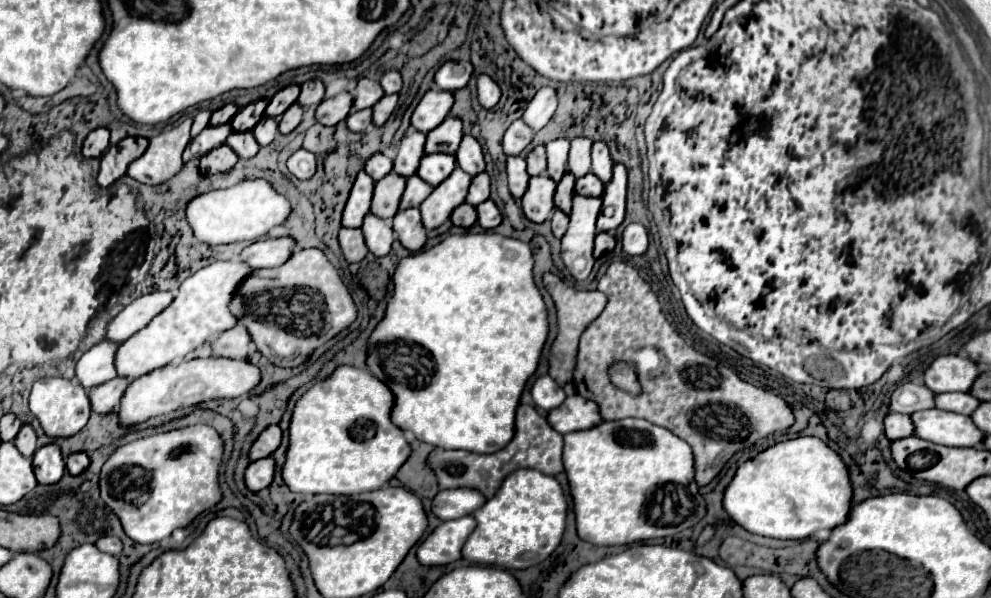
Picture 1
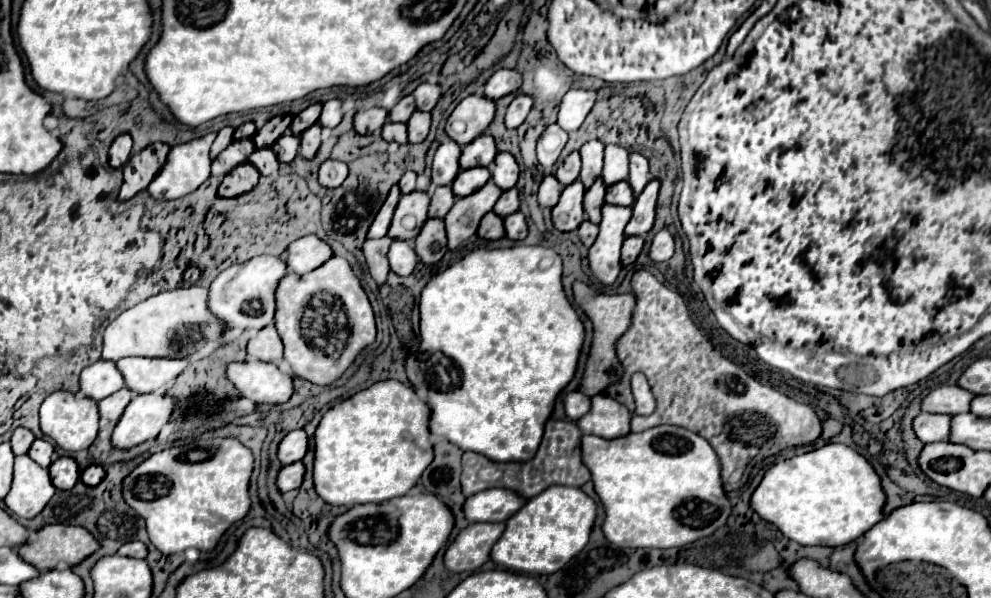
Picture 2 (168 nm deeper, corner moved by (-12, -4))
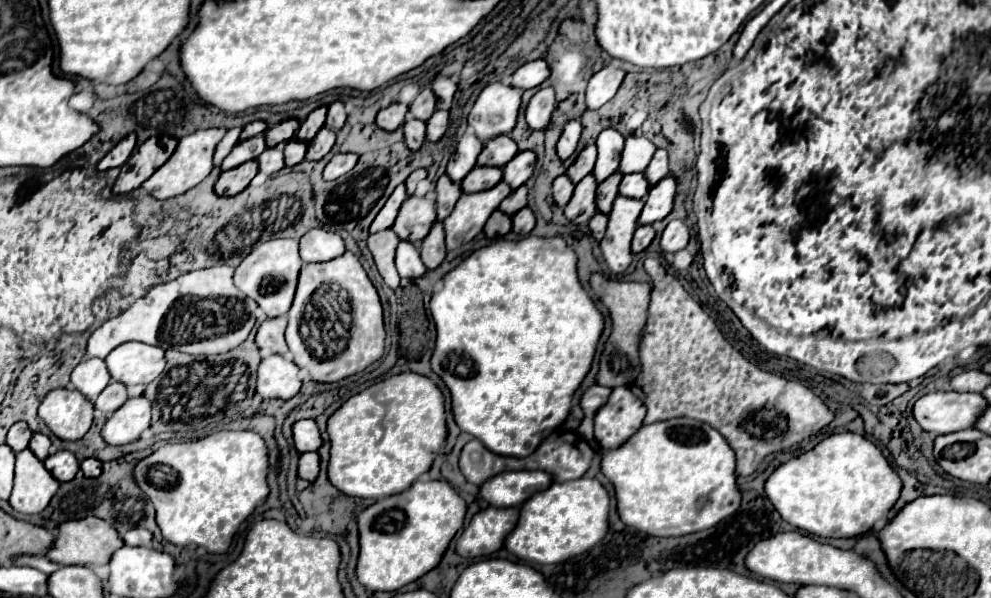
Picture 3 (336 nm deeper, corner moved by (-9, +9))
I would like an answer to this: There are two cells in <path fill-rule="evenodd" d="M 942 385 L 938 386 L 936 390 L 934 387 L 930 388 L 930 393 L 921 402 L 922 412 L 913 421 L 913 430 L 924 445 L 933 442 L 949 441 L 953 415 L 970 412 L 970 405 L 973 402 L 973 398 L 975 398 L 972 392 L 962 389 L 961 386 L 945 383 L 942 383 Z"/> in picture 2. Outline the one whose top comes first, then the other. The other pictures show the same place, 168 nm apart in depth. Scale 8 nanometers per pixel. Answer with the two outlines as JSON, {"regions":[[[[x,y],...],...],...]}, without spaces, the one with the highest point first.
{"regions":[[[[948,385],[930,388],[930,393],[921,402],[921,409],[924,412],[937,414],[963,414],[970,412],[970,405],[975,395],[961,386]]],[[[920,412],[913,421],[913,430],[923,444],[949,441],[953,415]]]]}

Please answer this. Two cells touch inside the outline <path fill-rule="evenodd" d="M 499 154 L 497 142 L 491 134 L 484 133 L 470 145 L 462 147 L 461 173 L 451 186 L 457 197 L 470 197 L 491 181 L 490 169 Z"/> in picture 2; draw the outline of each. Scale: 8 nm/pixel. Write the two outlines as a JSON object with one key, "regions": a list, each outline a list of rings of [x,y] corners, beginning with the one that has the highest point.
{"regions":[[[[484,133],[470,145],[462,147],[461,169],[483,167],[491,169],[499,154],[497,142],[491,134]]],[[[483,167],[461,169],[451,188],[457,197],[470,197],[476,190],[481,190],[482,186],[489,185],[489,181],[491,181],[490,169]]]]}

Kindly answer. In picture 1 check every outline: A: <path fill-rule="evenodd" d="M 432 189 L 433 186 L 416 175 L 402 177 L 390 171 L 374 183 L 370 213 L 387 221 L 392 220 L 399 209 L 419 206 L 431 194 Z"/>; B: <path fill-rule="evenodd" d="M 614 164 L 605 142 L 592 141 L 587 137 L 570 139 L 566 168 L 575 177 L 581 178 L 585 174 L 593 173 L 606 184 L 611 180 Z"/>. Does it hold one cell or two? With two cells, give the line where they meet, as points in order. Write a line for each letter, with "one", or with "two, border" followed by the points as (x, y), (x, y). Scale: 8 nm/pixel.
A: two, border (406, 177), (402, 193), (398, 199), (399, 208)
B: two, border (593, 141), (589, 152), (591, 172)

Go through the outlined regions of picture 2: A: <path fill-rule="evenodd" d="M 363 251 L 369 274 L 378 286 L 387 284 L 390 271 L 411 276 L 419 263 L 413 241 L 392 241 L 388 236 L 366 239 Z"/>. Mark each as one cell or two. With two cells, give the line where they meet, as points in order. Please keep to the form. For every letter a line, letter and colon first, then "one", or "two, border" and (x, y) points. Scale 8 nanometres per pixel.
A: two, border (393, 241), (389, 245), (386, 254), (391, 270)

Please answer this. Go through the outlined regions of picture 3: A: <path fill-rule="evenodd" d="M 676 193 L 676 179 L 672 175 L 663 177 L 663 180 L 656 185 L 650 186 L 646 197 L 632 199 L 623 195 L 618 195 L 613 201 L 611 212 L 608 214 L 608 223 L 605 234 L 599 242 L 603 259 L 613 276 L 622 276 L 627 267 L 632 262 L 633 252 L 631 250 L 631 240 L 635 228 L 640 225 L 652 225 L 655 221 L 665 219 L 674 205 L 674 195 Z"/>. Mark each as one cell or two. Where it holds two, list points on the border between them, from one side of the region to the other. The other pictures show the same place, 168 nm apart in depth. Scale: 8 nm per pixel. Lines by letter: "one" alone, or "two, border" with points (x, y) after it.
A: two, border (644, 198), (643, 206), (635, 221), (637, 226)

